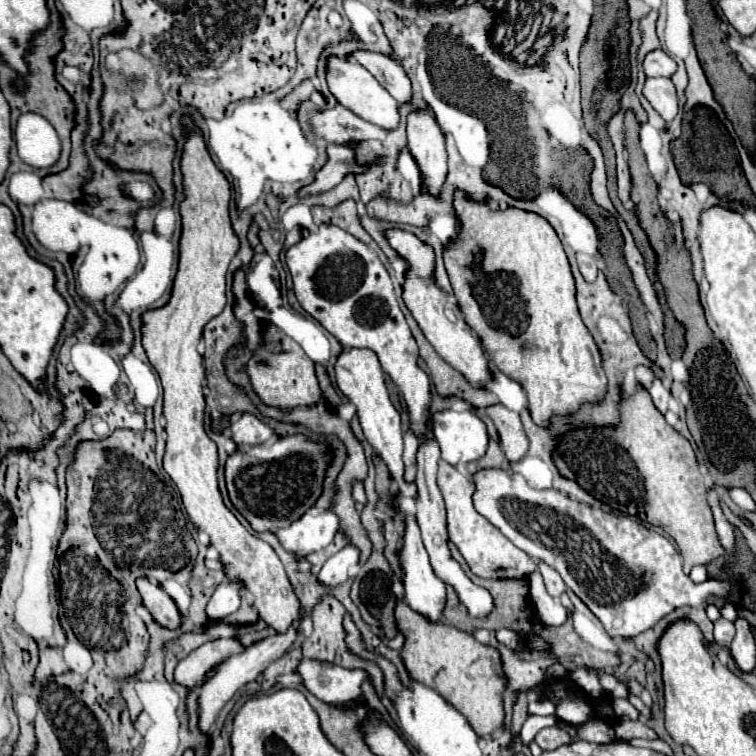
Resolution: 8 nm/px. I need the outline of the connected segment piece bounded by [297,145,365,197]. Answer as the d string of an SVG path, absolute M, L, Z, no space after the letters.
M329 145L327 147L327 163L315 173L313 183L299 189L299 197L317 195L331 191L335 185L343 181L347 173L361 173L365 167L359 167L355 163L355 153L349 145Z

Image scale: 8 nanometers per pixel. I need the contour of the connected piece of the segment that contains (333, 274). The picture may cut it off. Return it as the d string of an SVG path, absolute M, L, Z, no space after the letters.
M321 225L315 233L305 235L299 243L289 247L285 253L285 261L291 271L295 295L297 295L297 301L301 303L301 307L313 319L317 319L331 335L335 335L343 347L369 347L377 353L383 371L393 379L399 393L403 395L409 429L421 429L421 425L425 425L425 421L429 421L429 405L433 399L431 381L417 363L417 359L419 359L417 343L415 343L415 339L409 331L409 325L399 309L389 273L383 267L383 263L379 261L377 253L371 251L365 243L361 243L351 233L343 231L341 227Z

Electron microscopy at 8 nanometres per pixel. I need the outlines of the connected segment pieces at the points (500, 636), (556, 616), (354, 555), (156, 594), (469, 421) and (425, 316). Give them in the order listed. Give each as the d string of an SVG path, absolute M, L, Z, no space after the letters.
M499 629L495 633L497 641L501 641L505 647L521 647L521 637L517 633L513 633L511 629Z
M537 571L529 573L529 585L531 585L531 609L535 613L535 617L547 625L563 625L565 619L567 619L567 611L565 607L553 599L545 585L543 585L543 579Z
M351 545L343 547L339 553L335 553L333 557L329 557L325 561L325 565L321 567L321 571L317 573L317 579L321 585L325 587L337 587L343 581L347 581L347 571L349 567L357 565L359 561L359 551Z
M139 577L135 585L143 597L143 605L149 609L153 619L169 629L177 629L181 621L179 621L179 609L175 607L173 599L159 585L151 583L147 577Z
M445 409L445 411L437 411L431 415L431 421L433 421L433 435L441 447L441 459L455 465L459 461L463 463L469 463L469 461L475 461L479 459L485 449L487 449L487 441L489 441L489 435L487 435L487 427L481 419L477 419L471 411L463 411L463 413L457 413L453 409Z
M387 229L385 237L387 237L389 245L399 253L399 257L405 259L405 263L407 263L405 283L403 283L403 301L405 301L407 309L411 311L413 319L419 323L423 335L451 367L455 367L461 375L467 377L467 381L473 387L483 387L485 381L489 379L487 361L483 357L483 351L481 351L477 339L471 335L473 329L469 329L469 325L465 323L461 309L457 305L451 305L447 295L435 283L435 277L433 277L435 253L433 253L433 249L425 241L421 241L417 235L403 231L403 229Z

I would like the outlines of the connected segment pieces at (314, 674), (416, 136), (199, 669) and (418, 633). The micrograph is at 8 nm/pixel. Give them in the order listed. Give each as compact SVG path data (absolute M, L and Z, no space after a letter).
M313 659L301 661L301 665L297 665L297 673L315 697L331 705L351 705L351 701L361 695L361 681L367 679L367 673L363 671L349 671L339 665Z
M413 109L409 113L407 149L419 165L429 193L437 195L447 175L447 151L441 127L427 109Z
M237 637L207 641L177 663L175 683L185 685L187 689L199 689L205 683L207 673L215 665L229 659L233 653L243 653L243 651L245 649L241 649L241 641Z
M403 599L395 605L395 621L397 629L405 635L401 657L409 675L445 697L445 701L465 715L479 737L499 729L503 725L501 693L505 685L499 651L489 645L481 645L473 635L451 625L433 625L433 621L425 621L425 617L421 617L421 613L413 613Z

